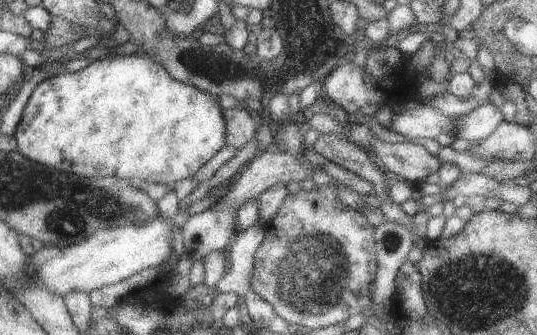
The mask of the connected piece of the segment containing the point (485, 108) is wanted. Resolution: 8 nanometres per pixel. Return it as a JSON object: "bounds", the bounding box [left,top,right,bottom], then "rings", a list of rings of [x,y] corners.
{"bounds":[454,102,504,142],"rings":[[[490,102],[482,105],[480,110],[460,117],[461,121],[454,137],[469,142],[485,141],[504,122],[504,114],[501,111]]]}

